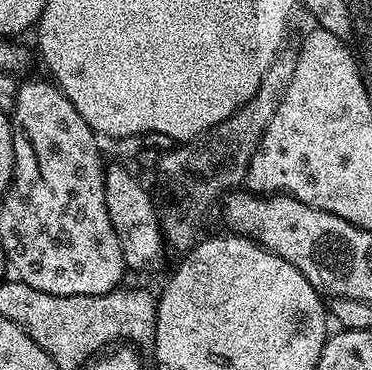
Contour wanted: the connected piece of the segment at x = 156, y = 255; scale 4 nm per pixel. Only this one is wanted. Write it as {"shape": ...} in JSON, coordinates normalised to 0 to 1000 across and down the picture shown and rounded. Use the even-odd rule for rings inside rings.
{"shape":[[[309,446],[282,465],[282,554],[304,624],[325,657],[331,711],[344,730],[417,727],[444,686],[444,643],[433,616],[433,586],[417,578],[417,554],[395,511],[331,446]]]}

